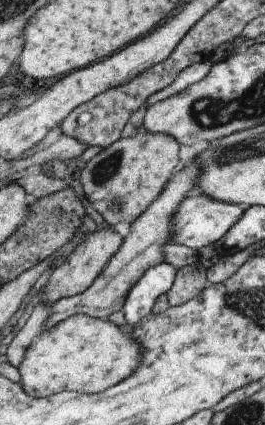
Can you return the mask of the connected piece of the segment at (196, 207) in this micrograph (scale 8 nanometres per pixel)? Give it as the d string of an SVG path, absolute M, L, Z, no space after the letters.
M197 190L187 192L187 196L183 198L183 202L179 204L179 208L177 208L175 216L173 216L171 242L169 244L181 244L194 250L215 244L229 232L229 228L233 224L237 224L237 220L243 216L245 210L244 205L217 202L217 200L211 200L209 196L205 196L205 194L197 192Z

